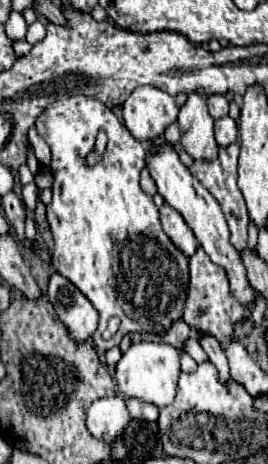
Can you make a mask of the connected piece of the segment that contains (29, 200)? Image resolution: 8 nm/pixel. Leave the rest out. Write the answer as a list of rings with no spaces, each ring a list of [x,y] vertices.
[[[24,184],[24,186],[22,186],[22,204],[24,204],[28,210],[34,210],[34,208],[36,208],[36,200],[38,200],[36,184]]]

